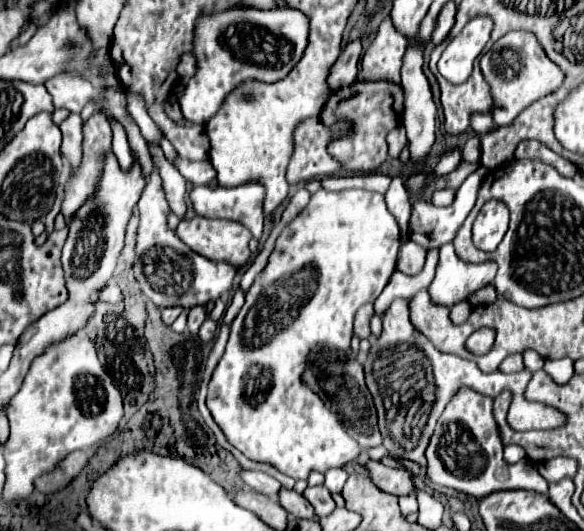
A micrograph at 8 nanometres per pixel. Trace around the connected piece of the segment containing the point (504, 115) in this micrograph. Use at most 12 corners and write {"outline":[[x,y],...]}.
{"outline":[[512,31],[482,55],[494,97],[508,125],[556,91],[560,67],[530,31]]}

